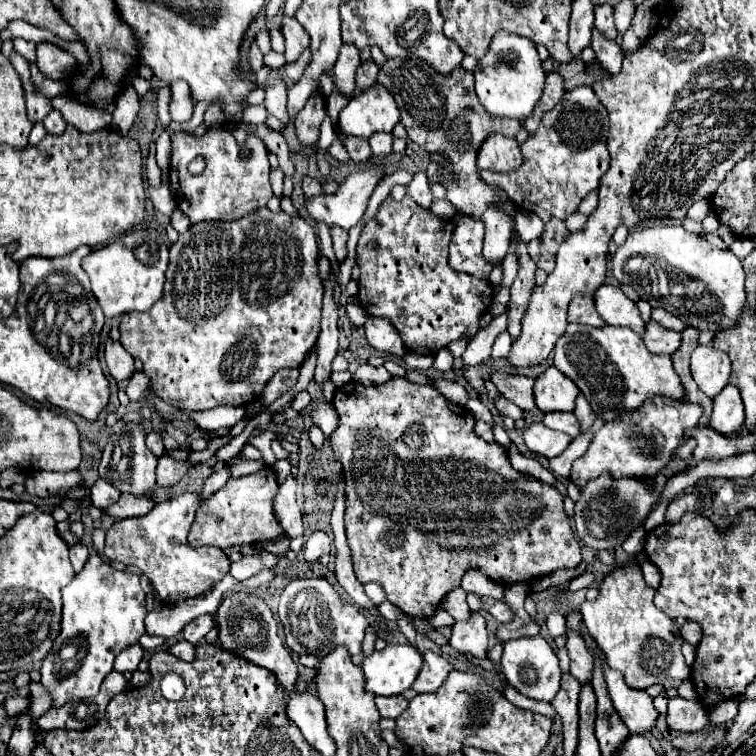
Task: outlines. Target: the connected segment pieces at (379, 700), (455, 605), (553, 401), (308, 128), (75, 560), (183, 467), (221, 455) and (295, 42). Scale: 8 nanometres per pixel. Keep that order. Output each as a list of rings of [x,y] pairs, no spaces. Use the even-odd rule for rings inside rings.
[[[375,696],[375,704],[383,718],[397,718],[409,702],[403,696]]]
[[[457,588],[457,590],[453,590],[451,594],[449,594],[449,600],[447,600],[447,604],[443,606],[457,622],[463,622],[463,620],[469,620],[471,618],[471,608],[467,606],[467,602],[465,602],[465,592],[461,590],[461,588]]]
[[[549,366],[535,380],[535,404],[541,412],[573,412],[579,390],[569,376],[559,372],[555,366]]]
[[[315,91],[295,118],[295,128],[301,144],[309,146],[319,140],[319,126],[323,122],[323,116],[325,116],[325,98],[323,94]]]
[[[77,542],[75,546],[71,546],[71,548],[69,548],[69,554],[71,554],[71,564],[73,564],[75,572],[79,572],[79,570],[83,568],[83,564],[85,564],[87,556],[89,556],[87,546],[83,546],[83,544],[79,544],[79,542]]]
[[[161,456],[159,464],[157,464],[157,484],[163,488],[169,488],[173,484],[177,484],[185,472],[191,468],[189,462],[175,462],[169,456]]]
[[[247,428],[243,434],[231,438],[225,446],[221,446],[221,448],[217,450],[217,458],[219,458],[219,460],[229,460],[229,458],[237,456],[247,442],[249,442],[249,428]]]
[[[281,16],[281,20],[283,20],[281,32],[285,36],[285,58],[287,62],[295,62],[301,56],[301,52],[309,48],[309,36],[295,18]]]

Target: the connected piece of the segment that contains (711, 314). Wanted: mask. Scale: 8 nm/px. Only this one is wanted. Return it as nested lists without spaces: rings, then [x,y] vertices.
[[[665,224],[665,226],[653,226],[643,230],[629,232],[625,244],[617,246],[611,274],[619,284],[629,284],[635,288],[641,296],[641,300],[663,300],[665,298],[665,310],[671,314],[677,314],[683,322],[689,322],[689,326],[699,330],[725,330],[737,322],[737,314],[741,312],[741,306],[745,304],[745,290],[743,290],[743,266],[741,260],[731,250],[719,250],[713,248],[701,234],[691,234],[679,224]]]

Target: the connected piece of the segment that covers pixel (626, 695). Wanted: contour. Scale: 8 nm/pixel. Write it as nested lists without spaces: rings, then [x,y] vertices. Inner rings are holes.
[[[603,662],[603,672],[605,672],[605,682],[613,700],[615,710],[619,712],[621,720],[629,728],[631,734],[649,734],[655,728],[655,722],[659,718],[659,712],[653,706],[653,698],[647,692],[641,690],[631,690],[625,686],[621,674],[615,670],[609,670]]]

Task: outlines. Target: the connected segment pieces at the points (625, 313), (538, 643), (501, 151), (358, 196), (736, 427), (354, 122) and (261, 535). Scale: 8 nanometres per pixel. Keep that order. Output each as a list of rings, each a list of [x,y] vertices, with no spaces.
[[[601,286],[595,292],[597,310],[601,318],[611,326],[627,326],[635,334],[645,334],[645,322],[639,314],[639,308],[629,300],[617,286]]]
[[[537,634],[533,638],[517,638],[517,640],[503,642],[501,668],[503,668],[503,674],[507,676],[509,684],[529,698],[549,702],[559,690],[559,680],[561,680],[559,660],[557,660],[557,654],[551,648],[551,644],[541,634]]]
[[[489,136],[477,154],[479,170],[491,172],[513,172],[523,164],[521,150],[515,138],[505,136]]]
[[[369,166],[347,176],[335,194],[319,194],[305,200],[305,208],[315,222],[323,222],[329,228],[351,228],[355,226],[367,208],[367,202],[379,184],[383,170]]]
[[[727,384],[725,390],[713,400],[713,416],[709,426],[727,438],[739,438],[743,432],[743,422],[745,414],[739,390]]]
[[[373,86],[349,100],[339,112],[337,130],[343,138],[355,136],[369,140],[377,132],[391,132],[399,122],[399,108],[383,86]]]
[[[263,466],[259,472],[243,478],[229,478],[229,482],[215,494],[211,494],[205,500],[205,504],[197,510],[193,528],[189,532],[189,544],[229,548],[235,544],[255,544],[281,538],[285,532],[279,520],[275,518],[273,510],[273,500],[277,496],[277,490],[279,482],[271,466]]]

